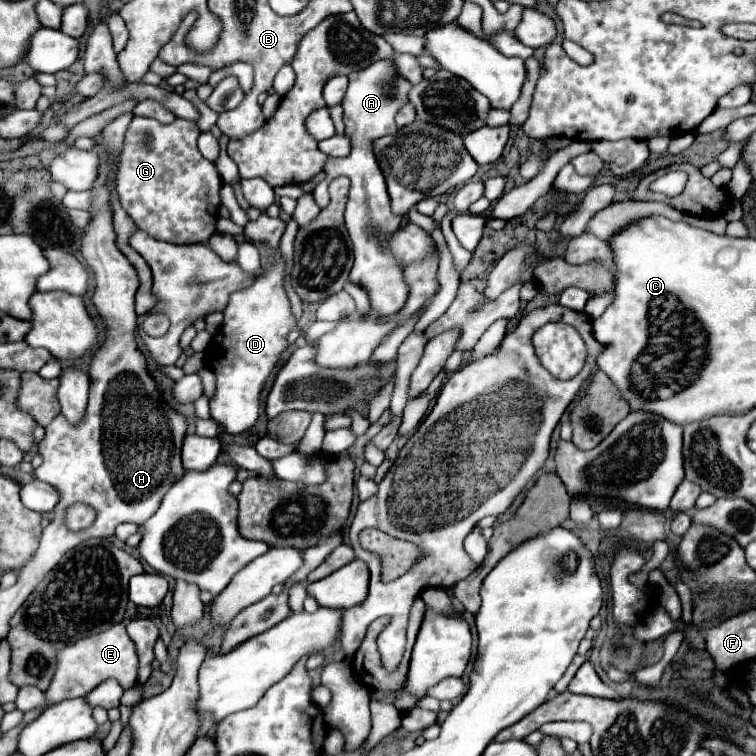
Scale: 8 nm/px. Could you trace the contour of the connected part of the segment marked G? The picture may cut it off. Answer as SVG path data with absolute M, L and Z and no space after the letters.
M134 116L124 138L124 148L120 156L120 170L118 170L118 196L122 208L134 220L138 228L148 232L156 240L172 242L172 244L200 244L208 242L212 234L216 234L216 216L220 208L220 188L222 180L214 166L214 162L206 160L198 146L196 138L200 130L194 122L188 120L174 120L172 124L160 124L152 118Z

